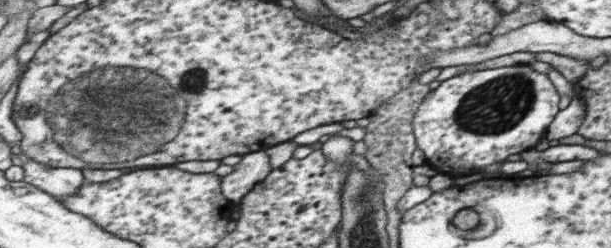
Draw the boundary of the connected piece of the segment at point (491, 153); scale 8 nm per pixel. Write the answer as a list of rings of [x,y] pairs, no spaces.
[[[513,65],[481,71],[463,72],[447,79],[430,91],[415,112],[412,128],[416,147],[426,157],[426,163],[441,174],[460,176],[482,171],[493,163],[503,163],[509,155],[527,151],[537,145],[547,127],[559,113],[559,95],[547,74],[537,73],[531,65]]]

